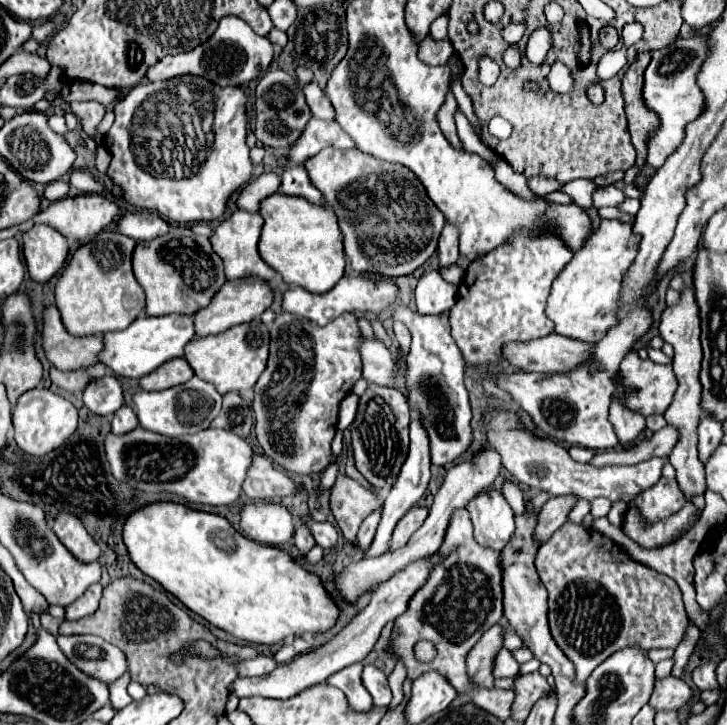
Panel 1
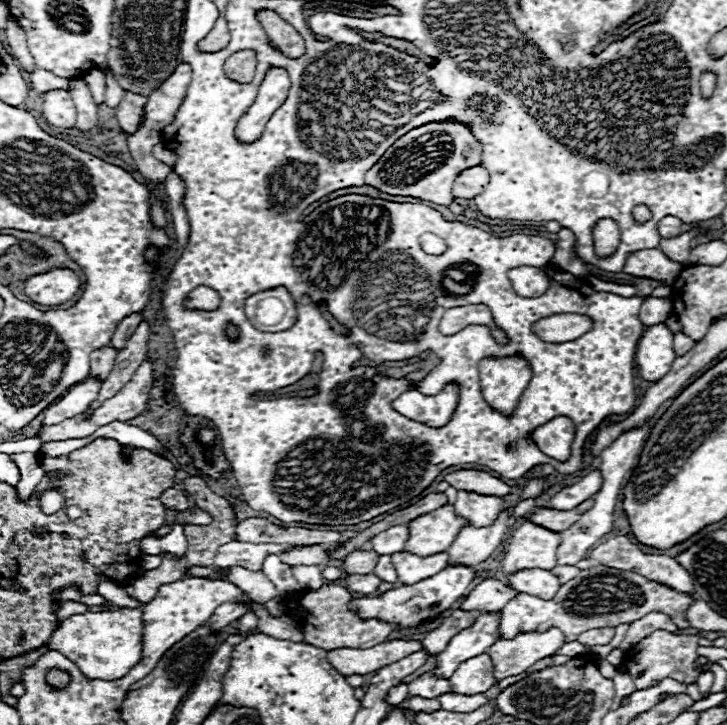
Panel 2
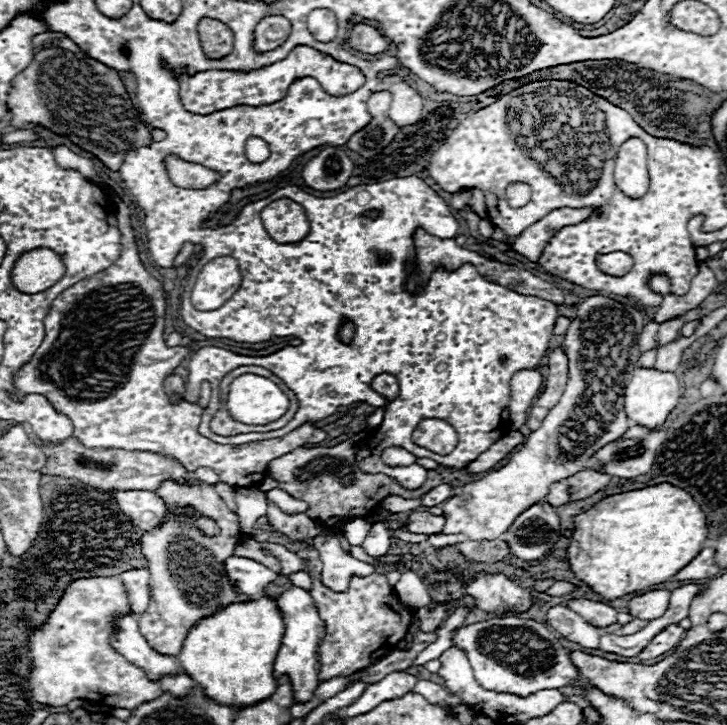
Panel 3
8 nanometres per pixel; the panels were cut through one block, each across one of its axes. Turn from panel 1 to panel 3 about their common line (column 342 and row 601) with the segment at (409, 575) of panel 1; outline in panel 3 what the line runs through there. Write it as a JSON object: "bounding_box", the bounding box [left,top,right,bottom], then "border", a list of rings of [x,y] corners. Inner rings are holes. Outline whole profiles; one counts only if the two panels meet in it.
{"bounding_box":[626,590,670,622],"border":[[[652,590],[652,592],[646,592],[646,594],[634,596],[628,602],[626,612],[632,614],[634,618],[640,618],[640,620],[646,620],[646,622],[654,620],[654,618],[658,618],[666,612],[668,598],[670,598],[668,590]]]}

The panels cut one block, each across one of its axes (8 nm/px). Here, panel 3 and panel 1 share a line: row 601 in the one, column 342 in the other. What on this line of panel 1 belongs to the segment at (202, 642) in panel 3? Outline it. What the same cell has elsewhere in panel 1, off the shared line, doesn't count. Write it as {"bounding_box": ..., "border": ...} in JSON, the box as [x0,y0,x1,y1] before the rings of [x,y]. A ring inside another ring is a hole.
{"bounding_box":[258,192,344,294],"border":[[[274,192],[260,202],[264,218],[258,252],[266,264],[280,272],[290,286],[302,286],[312,294],[328,292],[344,274],[344,248],[340,228],[332,210],[310,204],[306,198]]]}

